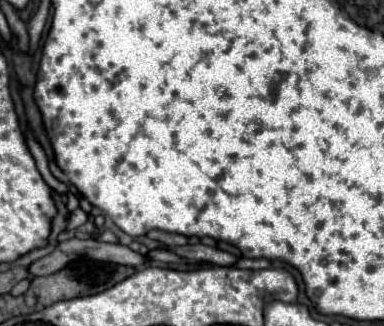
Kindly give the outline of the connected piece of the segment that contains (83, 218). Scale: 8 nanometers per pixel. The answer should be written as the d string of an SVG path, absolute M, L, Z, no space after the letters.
M80 207L72 212L66 231L74 230L87 222L89 216Z

